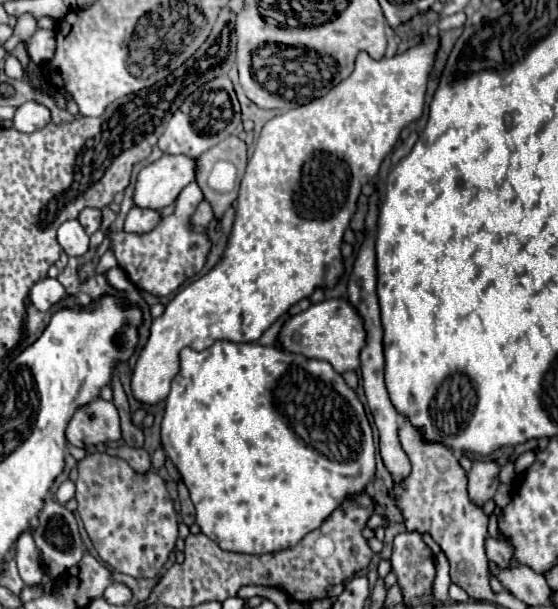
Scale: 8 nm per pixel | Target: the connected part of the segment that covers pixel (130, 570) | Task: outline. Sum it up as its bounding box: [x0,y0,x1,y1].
[75,452,177,578]

